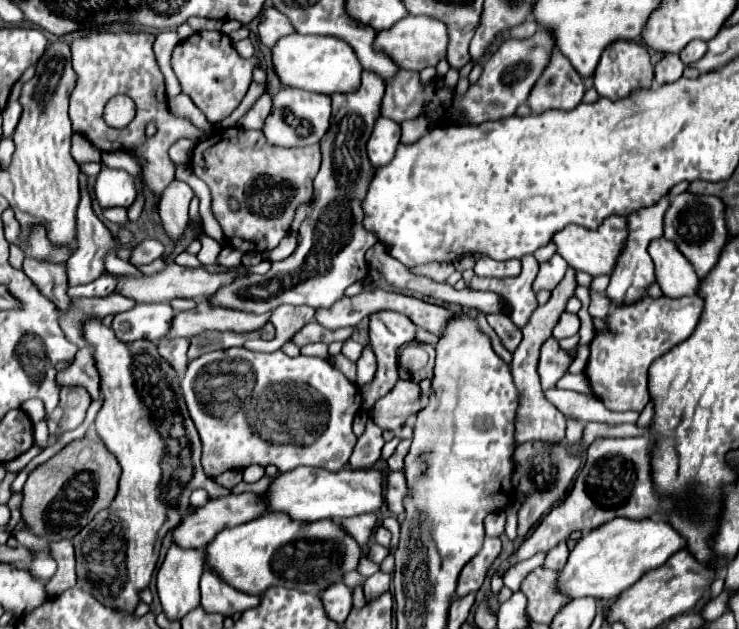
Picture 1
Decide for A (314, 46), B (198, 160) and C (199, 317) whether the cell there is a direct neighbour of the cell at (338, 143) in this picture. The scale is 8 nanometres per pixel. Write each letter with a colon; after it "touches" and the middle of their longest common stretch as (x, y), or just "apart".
A: touches (351, 92)
B: touches (317, 174)
C: touches (238, 309)

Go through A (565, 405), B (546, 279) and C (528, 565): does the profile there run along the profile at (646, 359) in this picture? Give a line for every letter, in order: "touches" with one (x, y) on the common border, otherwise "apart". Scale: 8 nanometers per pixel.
A: touches (618, 410)
B: apart
C: apart

